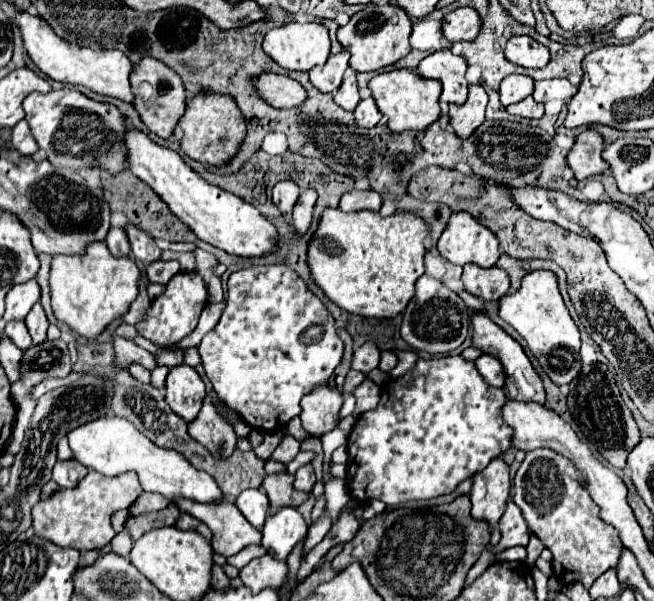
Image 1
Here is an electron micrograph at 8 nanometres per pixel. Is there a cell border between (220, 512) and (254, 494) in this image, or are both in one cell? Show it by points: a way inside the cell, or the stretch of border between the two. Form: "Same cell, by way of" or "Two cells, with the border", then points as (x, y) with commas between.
Two cells, with the border (235, 502), (236, 507), (240, 509), (242, 515), (244, 515), (244, 517), (248, 519), (248, 521), (254, 527), (256, 527), (256, 529), (261, 530)

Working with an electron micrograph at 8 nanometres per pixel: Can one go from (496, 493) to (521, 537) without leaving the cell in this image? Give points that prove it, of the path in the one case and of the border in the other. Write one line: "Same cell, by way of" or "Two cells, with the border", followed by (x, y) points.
Two cells, with the border (497, 526), (500, 517), (502, 517), (504, 511), (506, 510), (507, 502), (509, 501), (509, 498), (511, 496)

